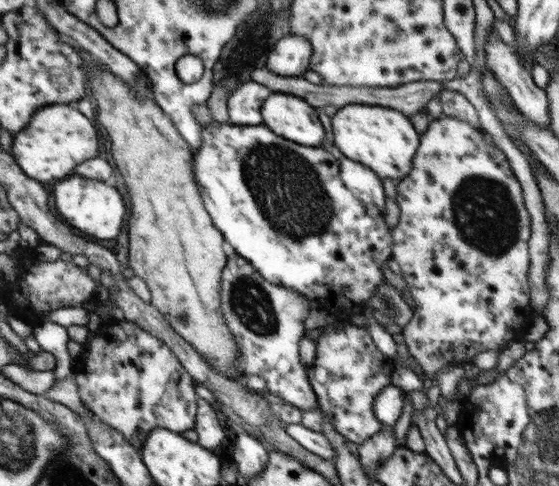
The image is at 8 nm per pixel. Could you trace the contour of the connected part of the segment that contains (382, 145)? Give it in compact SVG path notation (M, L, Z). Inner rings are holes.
M358 103L330 110L330 113L334 146L339 148L343 156L370 168L382 182L388 179L400 182L410 175L420 134L413 128L408 116L392 110L392 107Z

